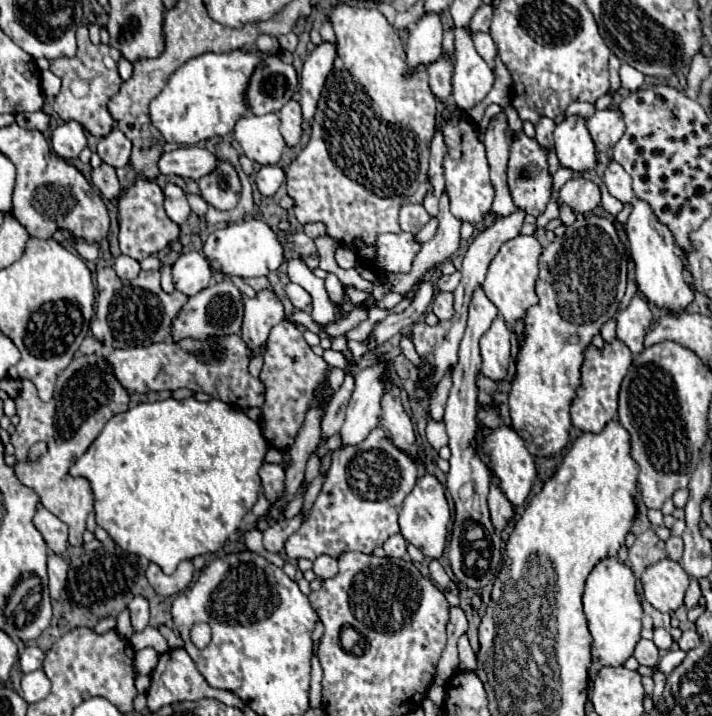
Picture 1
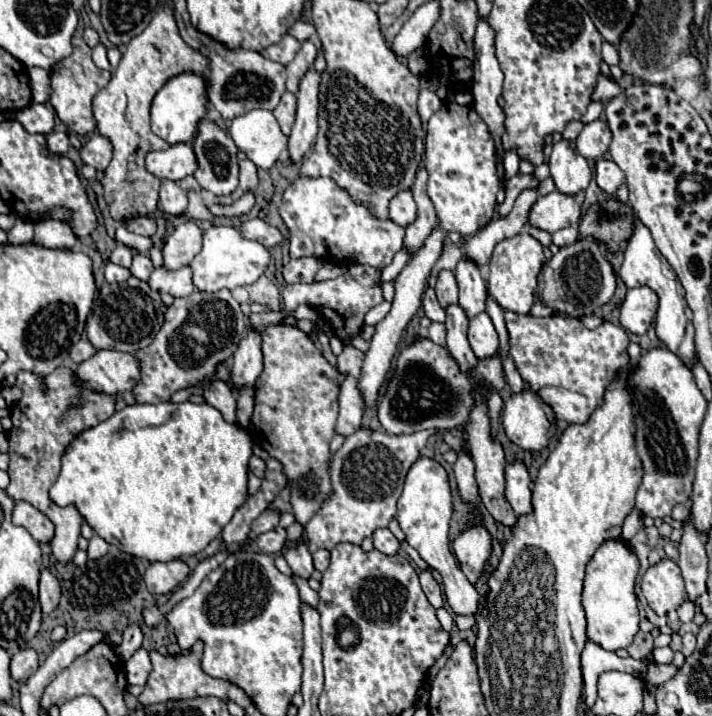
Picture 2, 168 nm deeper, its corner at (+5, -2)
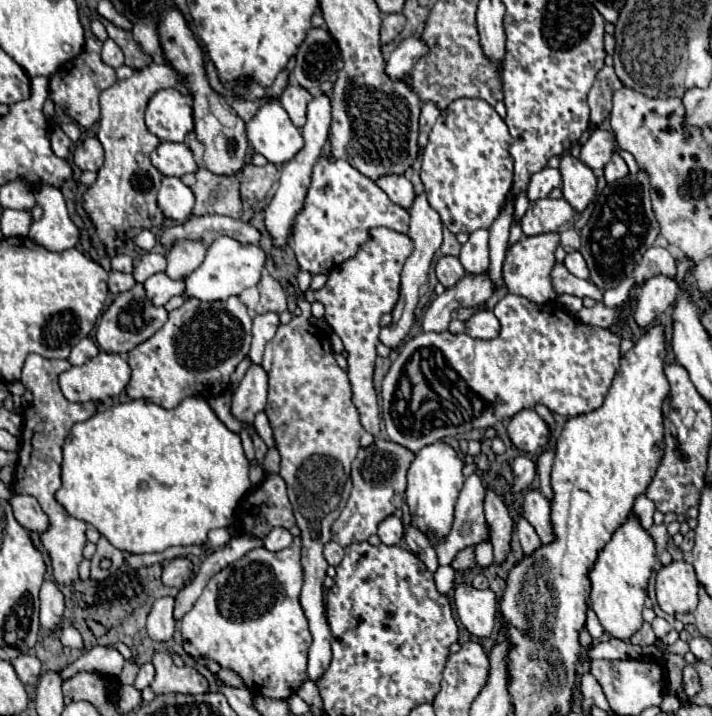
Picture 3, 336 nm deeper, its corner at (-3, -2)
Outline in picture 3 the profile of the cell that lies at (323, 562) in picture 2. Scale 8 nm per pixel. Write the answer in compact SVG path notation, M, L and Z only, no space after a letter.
M329 541L325 545L325 559L327 559L329 565L337 567L341 563L341 559L343 559L343 547L339 543L335 543L335 541Z

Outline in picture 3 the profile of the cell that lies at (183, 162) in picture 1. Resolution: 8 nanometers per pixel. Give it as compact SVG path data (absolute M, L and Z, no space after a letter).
M159 143L159 147L151 153L151 163L163 173L171 177L181 177L185 173L195 173L197 163L193 153L183 143Z

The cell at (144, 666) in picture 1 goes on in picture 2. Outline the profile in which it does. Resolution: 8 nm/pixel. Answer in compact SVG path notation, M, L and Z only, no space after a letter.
M137 649L133 657L127 661L127 683L129 685L145 685L151 673L151 659L145 649Z

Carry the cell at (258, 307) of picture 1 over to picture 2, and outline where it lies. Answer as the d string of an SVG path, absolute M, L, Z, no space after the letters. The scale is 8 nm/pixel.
M251 327L245 337L239 341L239 347L231 361L233 383L239 387L253 385L259 373L263 371L263 355L261 355L261 331Z

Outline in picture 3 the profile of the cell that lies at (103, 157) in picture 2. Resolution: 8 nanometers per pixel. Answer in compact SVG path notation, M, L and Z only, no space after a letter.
M95 137L83 139L73 153L73 161L81 171L99 171L105 153L101 151L101 143Z

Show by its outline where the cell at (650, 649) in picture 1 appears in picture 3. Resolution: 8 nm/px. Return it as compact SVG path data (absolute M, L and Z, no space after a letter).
M643 623L643 627L641 627L629 641L631 641L633 645L639 645L639 647L649 647L649 645L653 645L655 639L657 639L657 637L655 637L651 625L649 625L649 623Z

